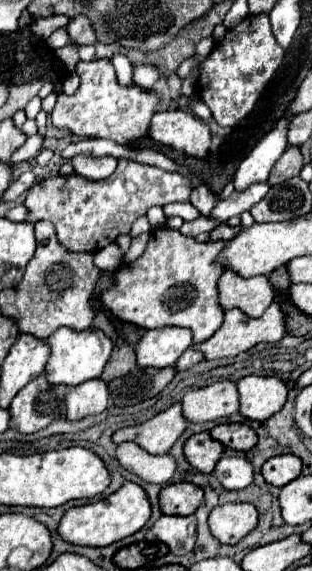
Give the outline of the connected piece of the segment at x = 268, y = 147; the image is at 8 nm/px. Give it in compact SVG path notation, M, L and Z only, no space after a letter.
M285 112L273 130L269 130L259 144L249 152L249 156L239 164L235 172L235 188L245 190L253 182L263 182L269 178L269 172L273 164L281 158L281 154L287 148L287 128L291 122L291 114Z

